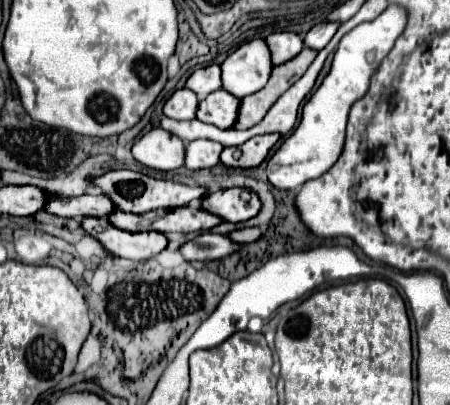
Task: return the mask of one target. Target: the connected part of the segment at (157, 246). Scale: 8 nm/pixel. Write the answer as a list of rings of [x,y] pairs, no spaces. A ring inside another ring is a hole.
[[[84,217],[82,229],[94,237],[102,247],[116,257],[146,261],[156,257],[166,247],[166,237],[162,233],[130,233],[116,229],[110,221],[100,217]]]

